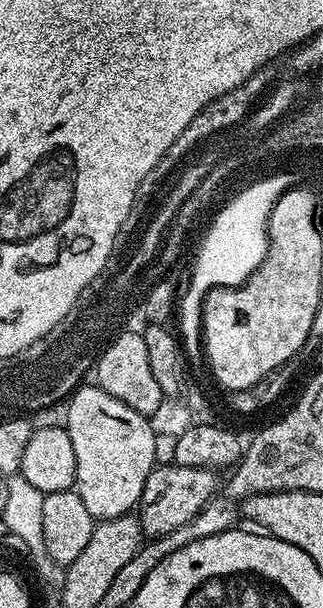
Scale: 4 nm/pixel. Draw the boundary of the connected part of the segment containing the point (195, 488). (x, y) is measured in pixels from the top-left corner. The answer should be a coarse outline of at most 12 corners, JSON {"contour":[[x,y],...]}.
{"contour":[[157,464],[140,496],[145,538],[178,531],[217,496],[217,470]]}

